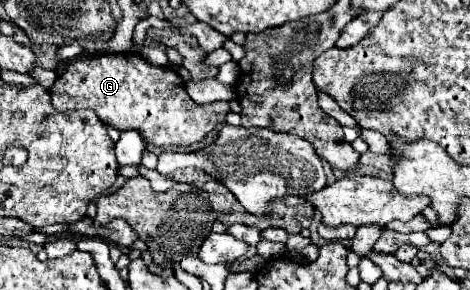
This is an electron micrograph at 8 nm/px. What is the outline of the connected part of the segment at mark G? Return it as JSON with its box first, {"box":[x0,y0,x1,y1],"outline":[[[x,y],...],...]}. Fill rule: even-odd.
{"box":[49,53,229,147],"outline":[[[101,53],[101,55],[81,55],[73,61],[69,61],[63,67],[63,73],[57,77],[53,87],[49,89],[51,103],[57,111],[71,111],[71,109],[93,109],[97,117],[113,125],[117,129],[137,129],[145,135],[147,143],[153,143],[157,147],[167,145],[191,145],[203,135],[207,135],[217,123],[225,121],[225,113],[229,113],[229,103],[217,101],[213,105],[197,105],[189,93],[185,91],[183,79],[171,69],[171,67],[153,67],[149,65],[141,55],[137,53]]]}

